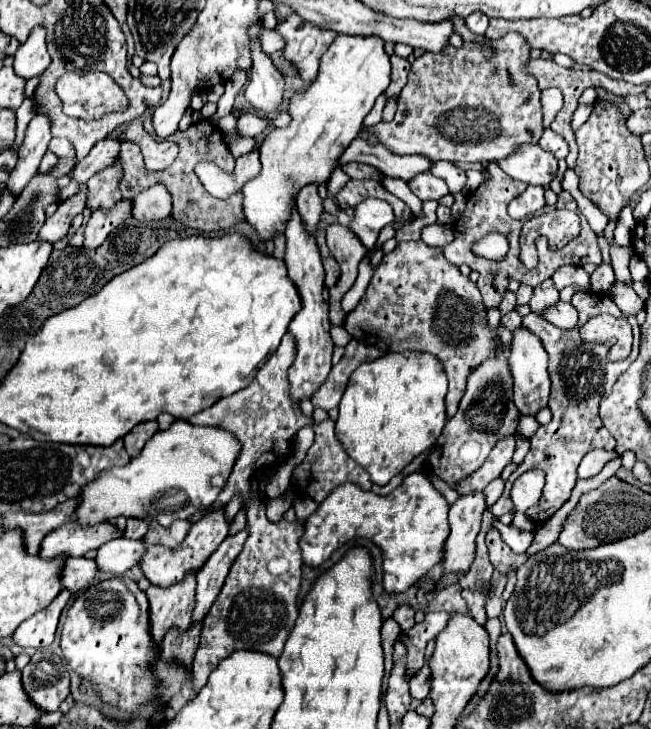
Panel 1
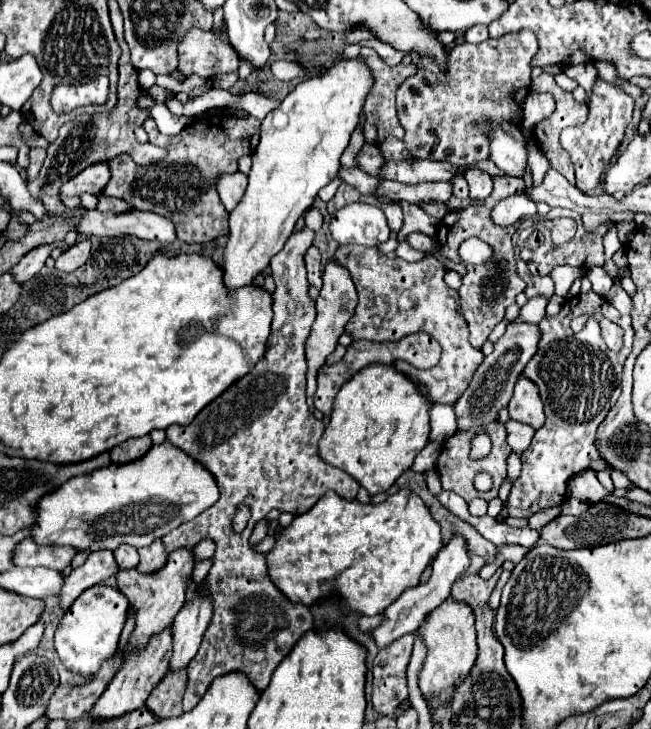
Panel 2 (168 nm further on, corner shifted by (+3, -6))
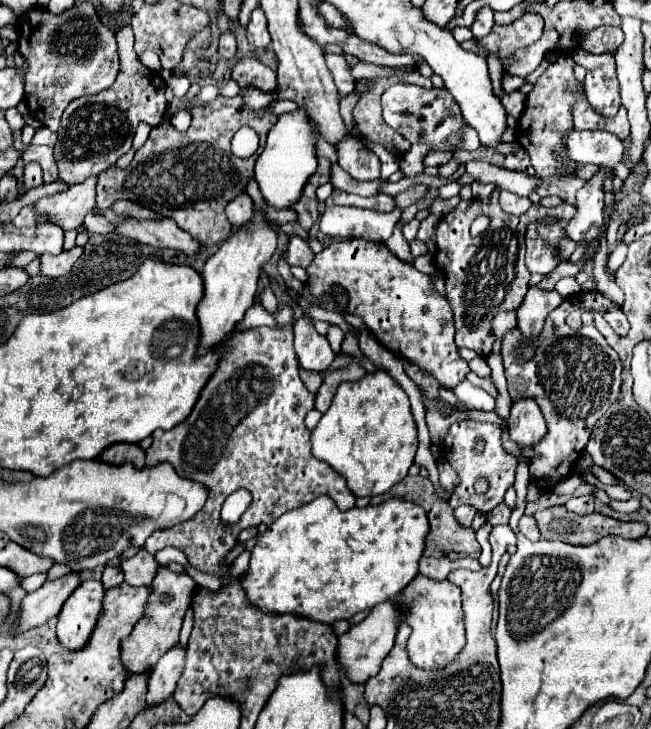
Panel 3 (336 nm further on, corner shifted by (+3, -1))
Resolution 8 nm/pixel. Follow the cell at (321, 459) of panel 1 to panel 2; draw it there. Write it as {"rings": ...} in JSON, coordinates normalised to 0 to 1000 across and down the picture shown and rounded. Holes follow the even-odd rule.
{"rings":[[[469,313],[462,318],[453,318],[435,343],[419,351],[416,357],[416,379],[422,384],[422,401],[419,401],[419,447],[416,461],[410,466],[410,480],[404,491],[364,524],[358,524],[343,540],[336,540],[327,551],[321,551],[293,582],[287,584],[260,584],[253,590],[257,604],[281,617],[287,626],[293,626],[300,634],[306,634],[312,642],[318,642],[333,667],[336,667],[336,686],[312,705],[306,705],[300,713],[263,727],[247,738],[257,757],[269,757],[275,752],[293,752],[309,738],[324,738],[330,743],[330,760],[324,763],[324,782],[315,790],[318,809],[327,823],[327,848],[321,861],[315,864],[309,889],[303,900],[287,914],[287,947],[281,955],[281,974],[290,977],[303,968],[303,963],[312,957],[318,944],[324,941],[324,933],[333,927],[352,925],[352,922],[373,922],[382,936],[392,941],[395,949],[404,949],[416,933],[419,919],[429,914],[429,908],[450,892],[456,878],[469,872],[469,867],[481,864],[481,842],[465,829],[447,829],[429,809],[422,809],[419,798],[410,793],[410,768],[407,760],[395,760],[389,749],[382,746],[386,727],[398,713],[410,708],[413,700],[444,702],[459,706],[472,702],[499,675],[512,672],[530,686],[545,686],[551,664],[527,645],[515,645],[508,636],[496,634],[487,626],[487,609],[496,598],[499,582],[487,576],[472,557],[472,499],[469,499],[469,466],[478,453],[478,444],[484,439],[484,412],[475,409],[472,395],[472,379],[465,370],[465,348],[472,346],[472,337],[478,337],[484,318]],[[364,691],[382,691],[386,711],[379,716],[379,724],[370,733],[361,733],[355,727],[355,713],[364,700]]]}

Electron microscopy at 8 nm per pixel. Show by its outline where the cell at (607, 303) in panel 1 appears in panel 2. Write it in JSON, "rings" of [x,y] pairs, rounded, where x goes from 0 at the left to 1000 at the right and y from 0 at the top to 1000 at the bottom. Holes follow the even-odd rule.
{"rings":[[[914,401],[880,406],[865,417],[856,433],[837,433],[828,442],[828,450],[834,453],[828,480],[806,502],[803,516],[825,527],[828,543],[837,554],[840,576],[834,587],[822,593],[810,620],[803,620],[803,647],[782,678],[779,700],[782,708],[794,711],[813,711],[834,697],[862,691],[871,680],[874,658],[889,645],[914,642],[916,646],[923,646],[932,642],[929,631],[920,628],[914,612],[914,593],[954,540],[957,497],[969,483],[974,466],[969,436],[954,433],[929,409],[917,406]],[[892,431],[926,431],[939,442],[951,444],[957,450],[954,483],[942,483],[932,477],[929,466],[923,464],[920,439],[911,433],[905,433],[892,455],[880,458],[874,442]]]}

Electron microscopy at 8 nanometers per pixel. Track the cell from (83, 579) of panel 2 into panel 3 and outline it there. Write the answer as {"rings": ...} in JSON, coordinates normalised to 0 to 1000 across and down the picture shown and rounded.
{"rings":[[[109,783],[100,791],[69,797],[57,811],[45,813],[32,827],[32,863],[66,857],[72,849],[84,846],[121,800],[124,786]]]}

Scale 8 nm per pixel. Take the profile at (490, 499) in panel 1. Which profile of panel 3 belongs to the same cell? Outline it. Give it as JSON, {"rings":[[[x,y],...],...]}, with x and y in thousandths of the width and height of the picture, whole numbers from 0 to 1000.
{"rings":[[[708,693],[708,695],[699,698],[699,709],[702,709],[702,715],[705,715],[708,720],[714,720],[714,723],[724,720],[724,715],[727,715],[730,706],[733,706],[733,698],[730,698],[727,693]]]}

